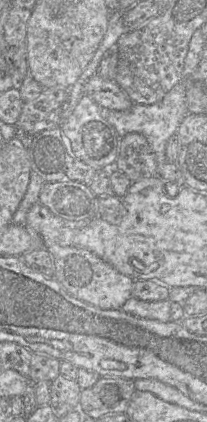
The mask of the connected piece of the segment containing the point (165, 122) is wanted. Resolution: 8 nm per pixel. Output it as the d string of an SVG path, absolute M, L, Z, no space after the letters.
M184 79L155 104L133 103L131 108L125 111L102 108L102 116L115 128L120 138L131 132L141 133L146 137L159 166L168 162L165 152L167 141L177 133L179 125L188 113Z

